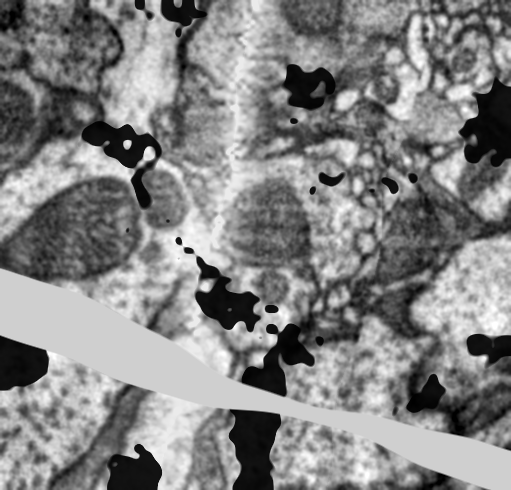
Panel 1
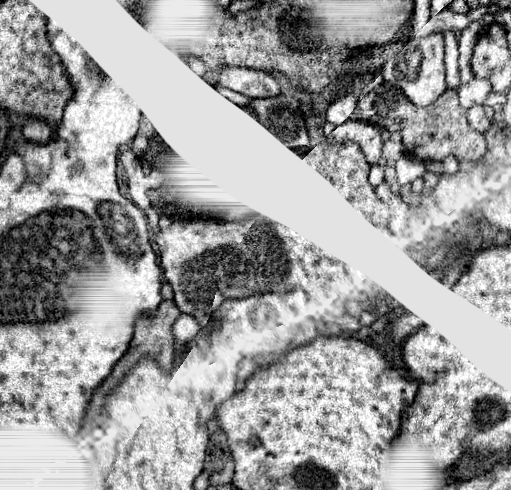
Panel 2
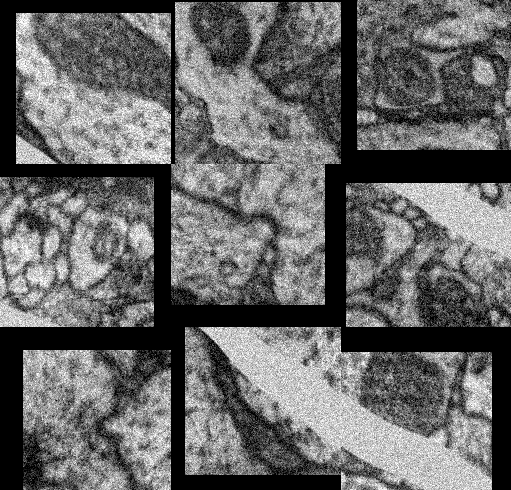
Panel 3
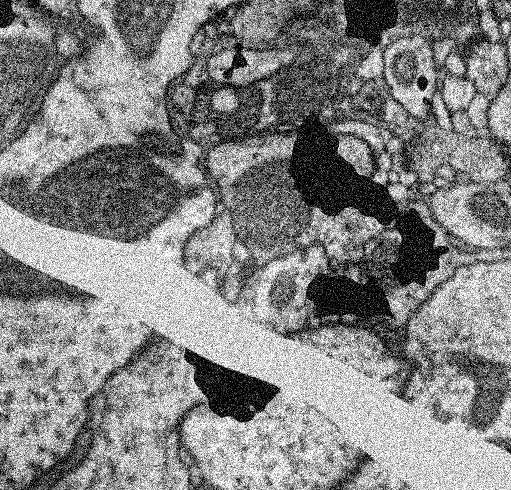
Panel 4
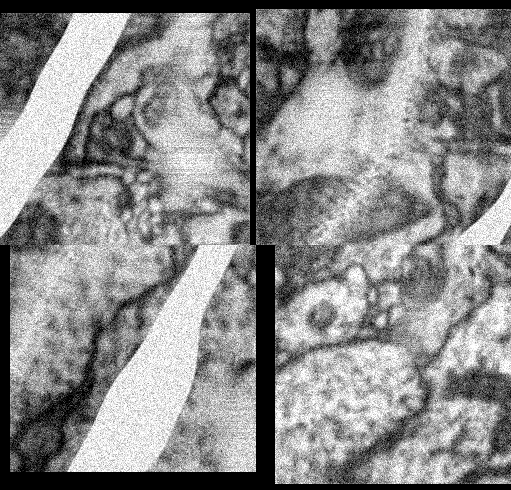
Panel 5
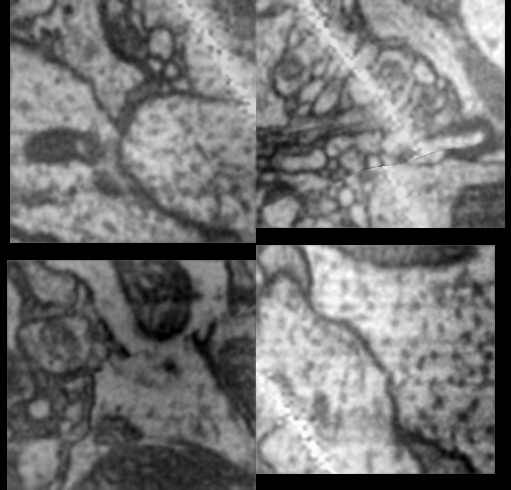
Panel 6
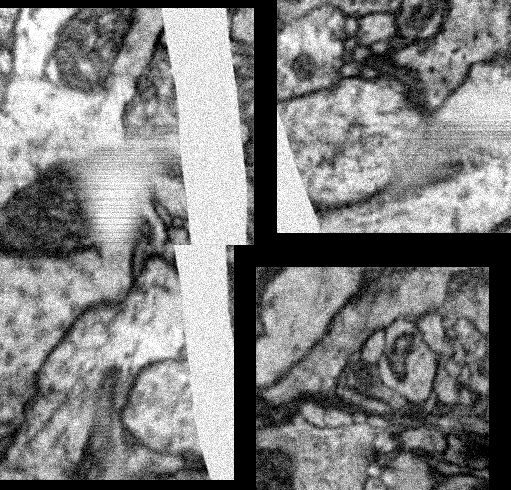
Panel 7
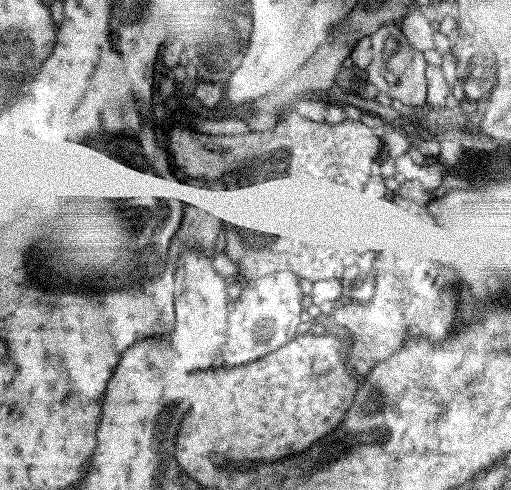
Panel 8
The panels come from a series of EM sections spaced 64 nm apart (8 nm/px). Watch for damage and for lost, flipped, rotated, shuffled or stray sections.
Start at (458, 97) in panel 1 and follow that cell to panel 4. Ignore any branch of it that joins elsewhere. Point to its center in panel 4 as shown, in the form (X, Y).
(458, 93)

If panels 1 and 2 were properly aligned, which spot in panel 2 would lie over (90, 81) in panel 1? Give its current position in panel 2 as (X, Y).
(54, 112)

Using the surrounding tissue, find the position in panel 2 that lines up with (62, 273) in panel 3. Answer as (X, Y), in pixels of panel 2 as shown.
(451, 85)

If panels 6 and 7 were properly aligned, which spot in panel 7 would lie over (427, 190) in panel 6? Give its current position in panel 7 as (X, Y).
(317, 453)

